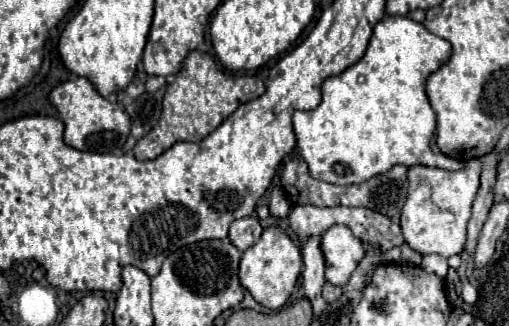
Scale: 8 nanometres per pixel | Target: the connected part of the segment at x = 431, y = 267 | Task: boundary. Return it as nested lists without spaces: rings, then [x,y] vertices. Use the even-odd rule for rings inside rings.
[[[424,255],[422,257],[422,265],[420,265],[424,271],[428,273],[434,273],[438,277],[446,277],[446,271],[448,271],[448,261],[440,255]]]

